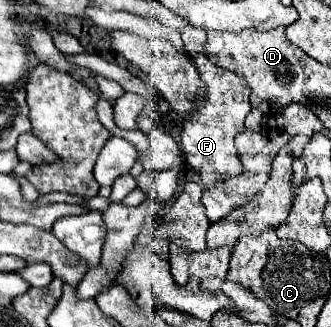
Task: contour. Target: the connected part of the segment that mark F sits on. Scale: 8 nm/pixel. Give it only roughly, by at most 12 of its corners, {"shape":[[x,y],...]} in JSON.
{"shape":[[181,28],[205,98],[181,132],[203,186],[241,172],[233,136],[251,88],[205,56],[203,28]]}

